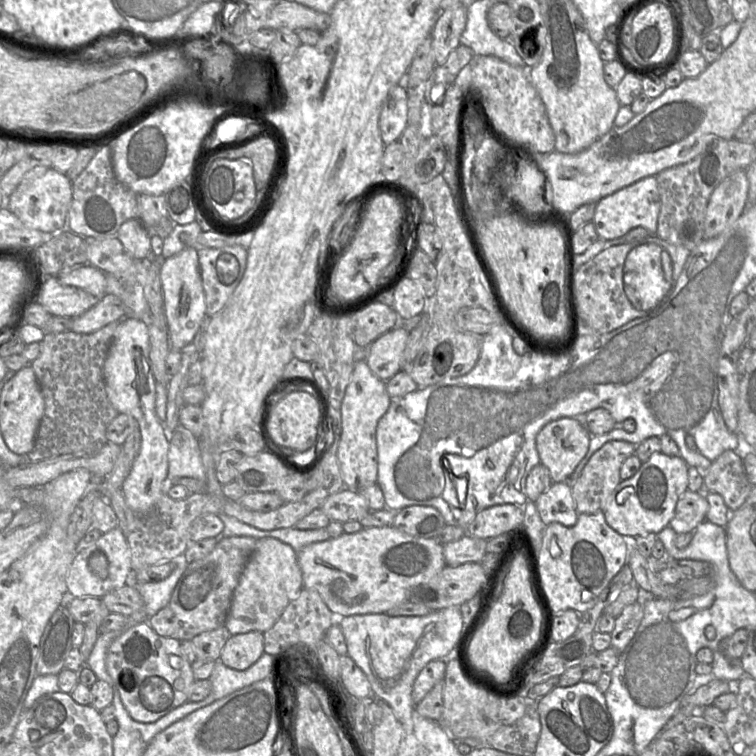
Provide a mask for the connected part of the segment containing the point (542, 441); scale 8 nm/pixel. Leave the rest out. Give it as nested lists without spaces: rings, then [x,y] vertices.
[[[560,418],[546,424],[537,434],[536,448],[540,463],[545,466],[553,482],[567,482],[579,462],[586,455],[591,434],[582,424],[581,418]]]

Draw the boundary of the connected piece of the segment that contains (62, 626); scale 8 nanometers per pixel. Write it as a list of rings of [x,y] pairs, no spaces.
[[[59,606],[42,634],[37,662],[37,675],[58,675],[72,647],[75,620],[66,606]]]

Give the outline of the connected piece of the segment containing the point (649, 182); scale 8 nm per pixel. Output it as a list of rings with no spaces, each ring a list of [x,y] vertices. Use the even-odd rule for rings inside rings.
[[[648,176],[599,200],[592,222],[599,239],[602,240],[620,238],[636,227],[643,227],[650,234],[654,234],[660,206],[661,199],[656,176]]]

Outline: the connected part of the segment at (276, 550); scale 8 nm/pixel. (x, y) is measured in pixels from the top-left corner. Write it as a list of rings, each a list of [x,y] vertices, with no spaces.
[[[272,537],[257,539],[256,546],[233,592],[225,626],[231,635],[251,631],[264,633],[274,626],[288,604],[302,589],[303,579],[297,551]]]

